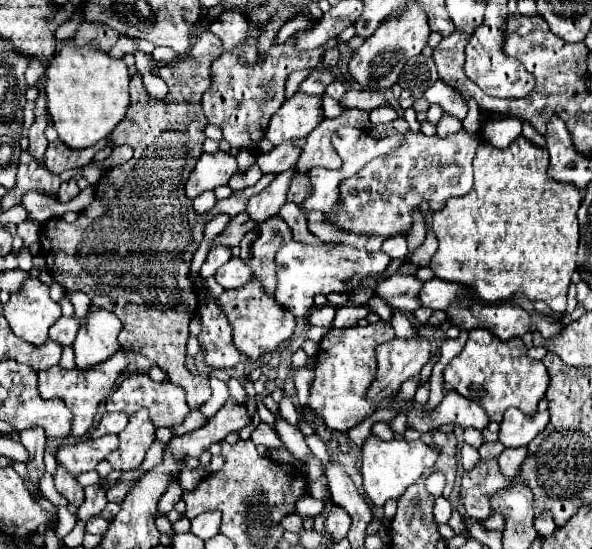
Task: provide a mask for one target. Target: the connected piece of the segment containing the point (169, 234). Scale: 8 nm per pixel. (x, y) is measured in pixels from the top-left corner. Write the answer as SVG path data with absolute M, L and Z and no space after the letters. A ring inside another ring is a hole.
M204 31L200 37L196 37L192 49L186 53L184 59L166 63L158 69L158 77L162 77L170 89L170 95L164 101L152 101L144 91L138 91L132 95L132 105L126 115L126 119L116 127L112 139L120 143L128 143L134 147L134 157L114 169L106 171L106 175L96 185L96 197L94 203L88 205L76 223L60 223L56 221L54 229L40 229L40 251L46 257L48 271L52 273L54 281L64 289L64 295L70 297L76 291L84 291L86 295L108 295L116 301L114 315L122 321L122 331L118 337L118 343L124 351L140 353L148 357L154 365L158 365L166 375L168 381L182 387L186 391L186 401L190 409L200 409L212 395L208 379L196 379L190 375L184 367L186 357L186 341L188 341L188 323L196 315L198 309L198 297L196 291L188 279L188 269L192 255L200 247L204 239L204 225L206 219L210 221L218 213L226 213L228 217L234 217L246 209L246 199L254 193L260 193L277 176L266 174L250 189L234 191L232 197L218 201L210 215L196 215L190 207L192 203L184 197L184 183L190 171L196 167L200 155L202 155L202 143L206 139L204 127L206 117L200 107L202 91L210 85L210 63L222 53L222 43L218 43L216 35L210 31ZM122 223L148 223L150 231L130 231Z

